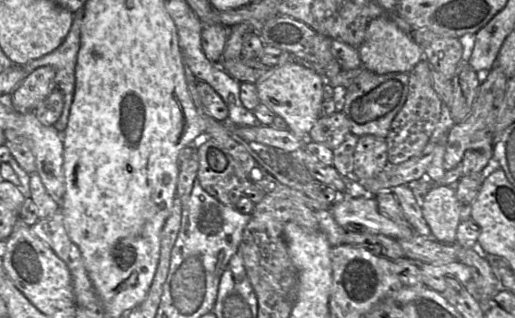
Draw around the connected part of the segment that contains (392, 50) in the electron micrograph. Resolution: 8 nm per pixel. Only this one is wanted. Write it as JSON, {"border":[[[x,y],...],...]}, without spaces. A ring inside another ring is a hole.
{"border":[[[380,16],[369,21],[359,55],[363,69],[382,75],[409,73],[424,54],[421,47],[394,22]]]}

